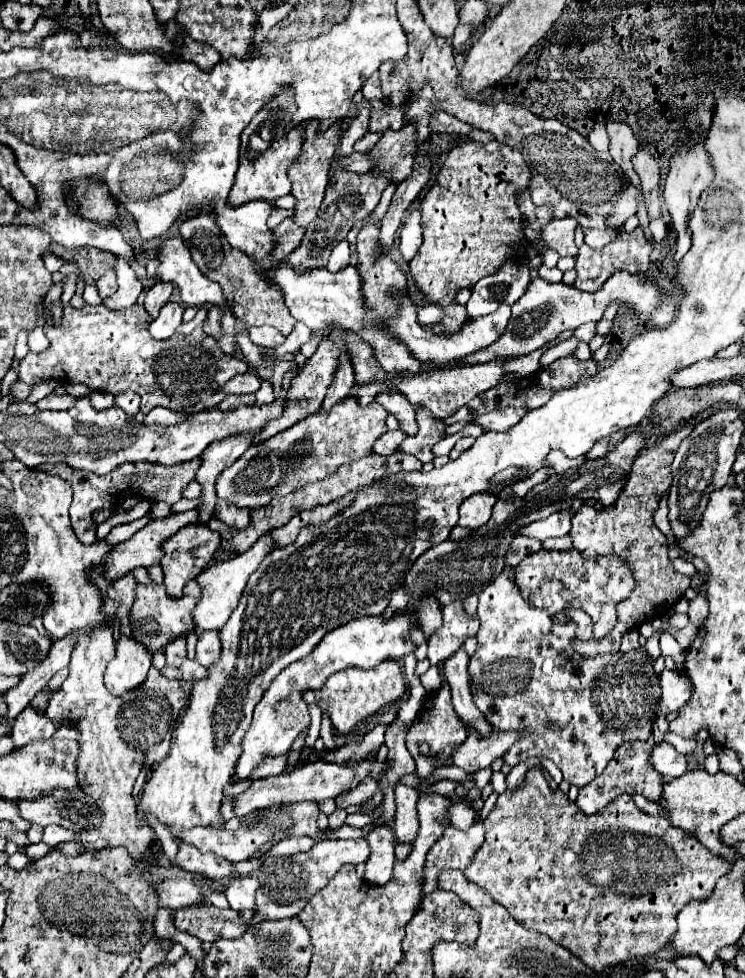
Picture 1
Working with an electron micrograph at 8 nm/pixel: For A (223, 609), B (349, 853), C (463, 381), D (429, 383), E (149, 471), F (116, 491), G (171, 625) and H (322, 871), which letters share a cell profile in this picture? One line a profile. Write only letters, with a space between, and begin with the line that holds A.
A
B H
C D
E F
G

